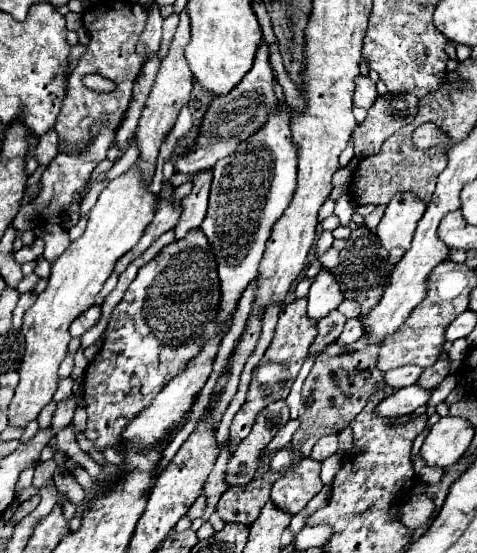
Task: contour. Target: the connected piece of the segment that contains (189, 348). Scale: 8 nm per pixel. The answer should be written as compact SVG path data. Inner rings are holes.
M201 228L187 232L183 240L165 246L151 262L147 262L137 278L129 284L123 300L115 306L109 326L103 334L103 348L89 364L83 384L101 384L101 390L89 390L87 394L87 432L85 436L95 442L99 452L107 446L119 448L121 430L131 422L155 394L161 392L163 384L181 374L187 362L203 348L203 342L227 334L229 324L217 324L217 306L221 300L221 286L217 278L217 264Z

